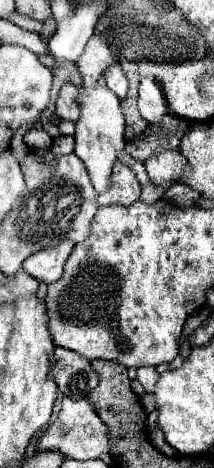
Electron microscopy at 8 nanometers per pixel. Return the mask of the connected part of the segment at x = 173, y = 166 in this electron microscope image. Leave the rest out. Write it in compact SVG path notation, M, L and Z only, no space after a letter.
M172 149L158 151L150 159L144 161L146 173L148 173L148 177L150 177L150 181L154 185L158 185L162 181L178 179L184 165L186 165L186 159L182 157L182 153L180 151L172 151Z

